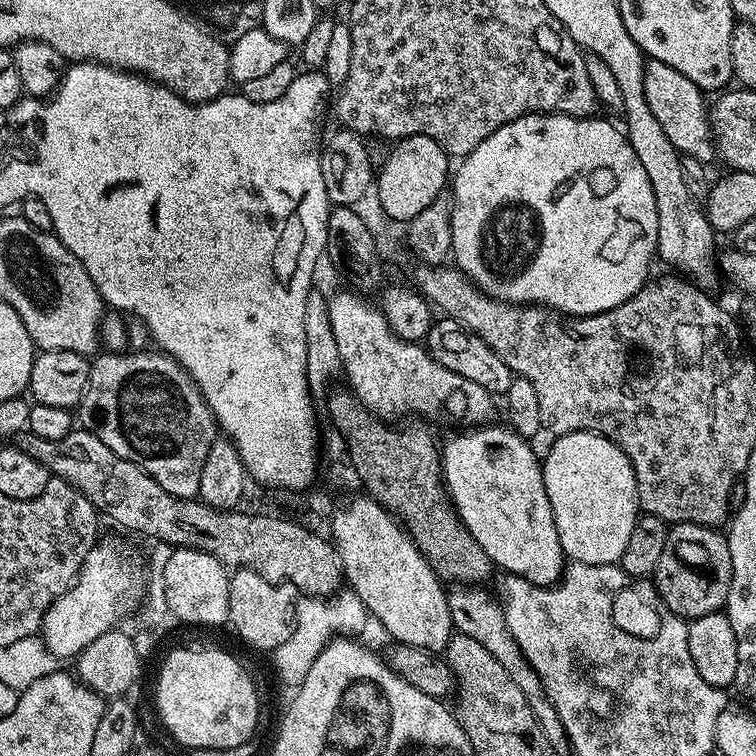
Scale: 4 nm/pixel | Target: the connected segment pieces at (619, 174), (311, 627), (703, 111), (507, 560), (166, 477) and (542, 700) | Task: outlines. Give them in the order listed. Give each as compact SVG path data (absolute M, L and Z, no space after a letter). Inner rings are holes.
M529 114L494 130L486 142L474 146L472 153L459 161L460 169L457 172L455 169L450 180L451 259L455 267L470 277L487 296L508 304L543 304L568 316L593 316L617 308L649 283L648 267L654 261L658 242L658 206L654 206L654 190L650 190L650 178L646 178L646 169L642 167L642 162L638 162L638 154L634 154L627 135L610 121L596 119L563 114Z
M346 592L331 598L301 595L296 602L295 626L292 628L290 638L272 653L274 670L277 678L280 679L289 690L299 688L302 682L306 682L306 674L310 672L310 666L315 658L317 658L318 654L321 653L321 650L325 645L328 644L329 639L333 639L337 636L360 636L362 635L360 633L365 630L368 620L370 621L370 613L368 609L353 593Z
M648 60L644 66L644 85L646 86L646 106L658 118L662 130L666 130L666 138L674 142L674 146L685 156L693 156L703 162L714 156L712 128L709 124L709 105L704 105L705 93L686 74L678 74L674 66L666 66L666 62Z
M476 426L471 430L457 431L460 432L457 436L450 437L442 444L442 471L448 498L459 514L460 522L466 526L466 530L470 530L474 542L486 550L497 569L505 568L503 571L507 575L521 576L526 582L546 588L563 576L566 557L554 526L541 457L536 457L535 450L528 445L531 443L512 431L511 427L492 427Z
M159 350L105 351L103 355L97 355L91 361L88 389L78 405L79 427L83 431L93 432L98 439L106 442L106 446L110 446L118 458L126 458L146 470L146 474L150 474L150 478L154 478L162 490L187 500L198 497L202 466L205 465L211 444L218 439L218 425L188 371L173 356Z
M455 583L447 591L447 606L450 608L453 629L459 635L473 638L474 642L481 643L486 650L489 650L490 654L494 655L494 658L501 663L502 668L510 674L514 686L518 686L518 690L522 690L526 702L530 702L530 710L534 710L534 718L538 722L542 734L546 734L546 742L550 742L558 754L567 753L569 751L568 735L562 726L562 718L558 718L558 710L554 710L550 698L544 692L542 682L534 674L534 670L526 662L521 648L510 634L499 601L493 597L491 599L484 590L486 589L479 585Z

